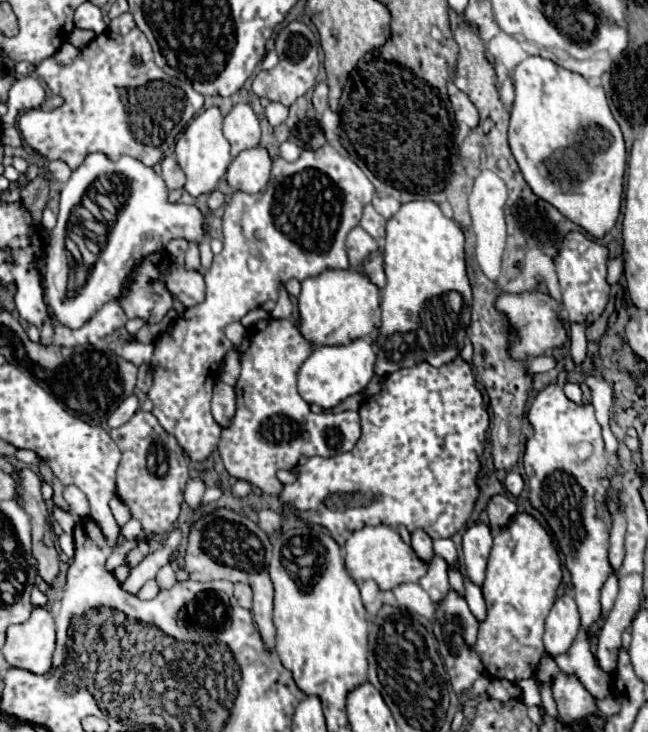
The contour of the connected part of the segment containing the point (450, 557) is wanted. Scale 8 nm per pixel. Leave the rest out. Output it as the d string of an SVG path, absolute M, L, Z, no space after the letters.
M434 540L434 554L444 558L448 564L448 570L460 570L460 560L458 560L458 552L452 540Z

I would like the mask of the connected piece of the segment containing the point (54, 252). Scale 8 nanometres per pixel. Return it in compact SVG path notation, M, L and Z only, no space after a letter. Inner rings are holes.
M90 154L80 164L78 170L72 172L70 180L64 184L60 192L60 212L58 224L52 230L52 242L48 246L48 266L46 266L46 294L52 308L52 316L68 328L82 328L108 300L118 300L130 284L130 274L134 266L154 254L166 250L166 244L174 238L184 238L188 242L200 244L204 238L204 216L196 206L190 204L172 204L168 200L168 189L160 174L154 168L142 164L132 156L122 156L120 160L112 162L104 154ZM96 182L114 182L114 190L110 190L112 204L116 206L116 222L108 232L108 242L102 248L98 260L94 262L92 270L86 276L82 286L74 290L68 288L70 282L70 252L64 246L66 238L66 222L72 214L72 208L80 204L86 190Z

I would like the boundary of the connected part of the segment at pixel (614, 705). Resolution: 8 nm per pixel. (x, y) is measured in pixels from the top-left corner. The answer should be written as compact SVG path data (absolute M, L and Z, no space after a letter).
M604 698L604 700L596 700L602 714L606 716L612 716L612 714L618 714L620 712L620 704L616 702L616 698Z

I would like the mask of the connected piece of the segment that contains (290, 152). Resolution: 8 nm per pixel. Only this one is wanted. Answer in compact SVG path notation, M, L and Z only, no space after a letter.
M282 142L282 144L280 144L280 156L282 156L284 160L288 160L288 162L294 162L294 160L298 160L298 156L300 156L300 148L298 148L294 142Z

